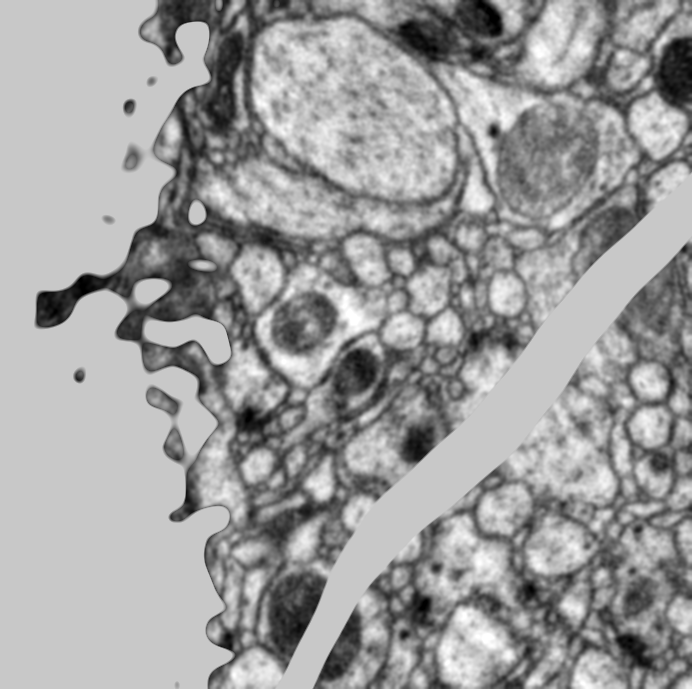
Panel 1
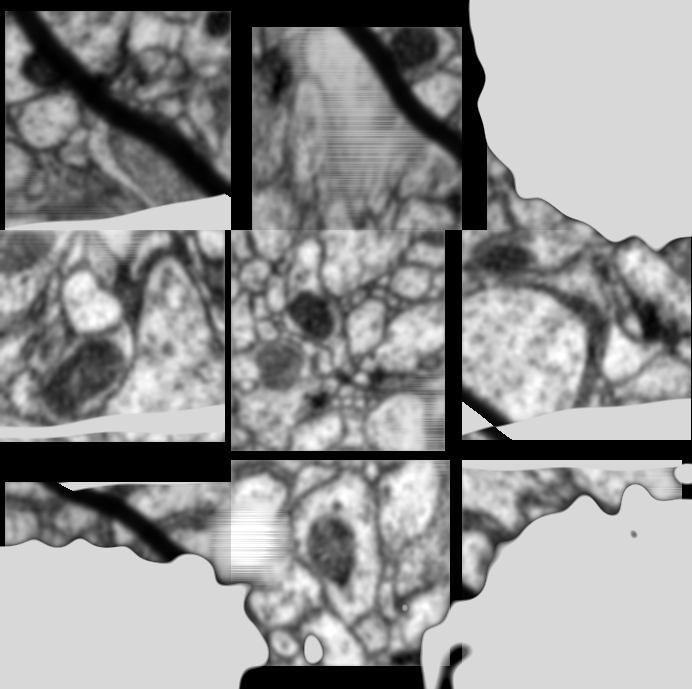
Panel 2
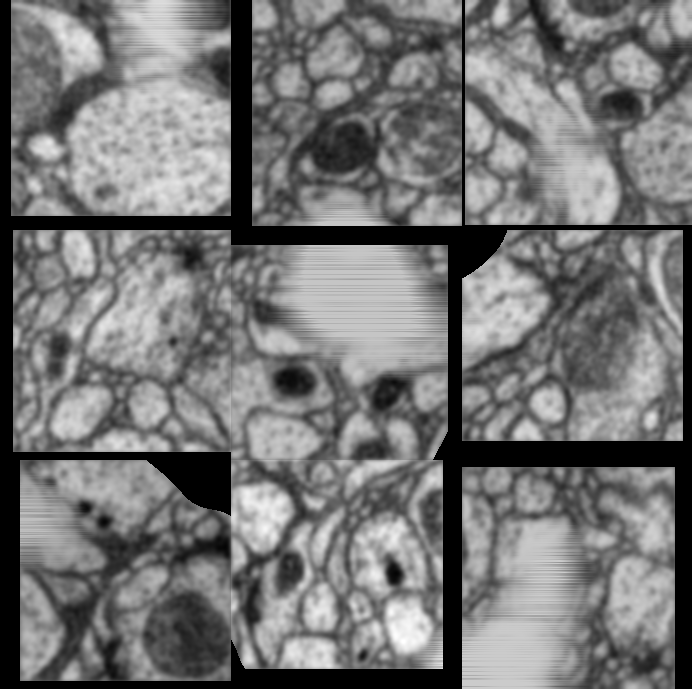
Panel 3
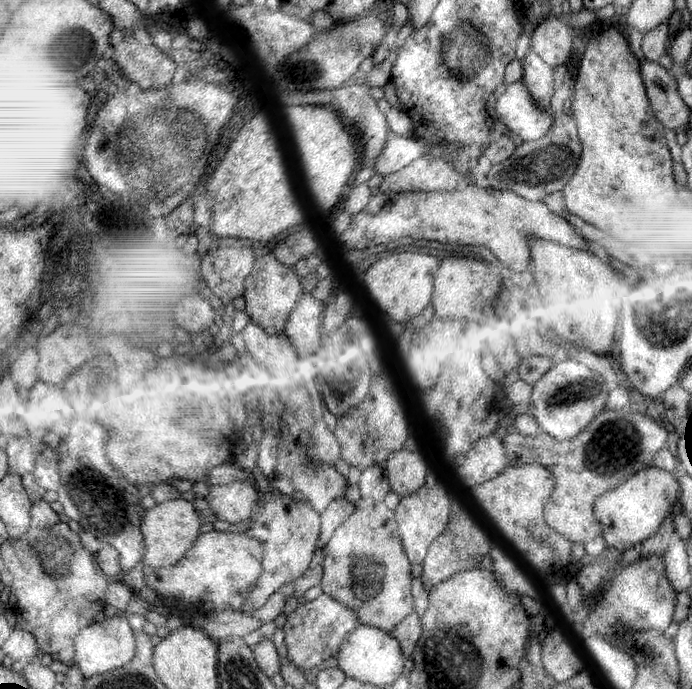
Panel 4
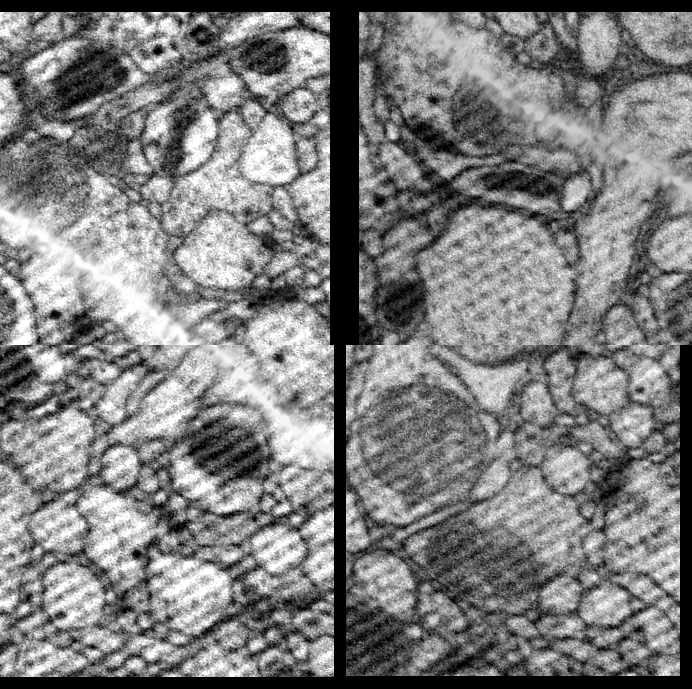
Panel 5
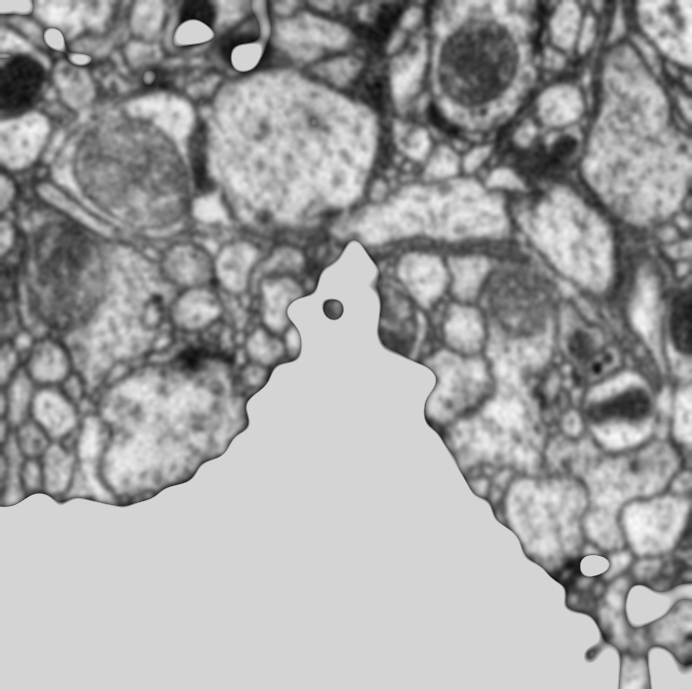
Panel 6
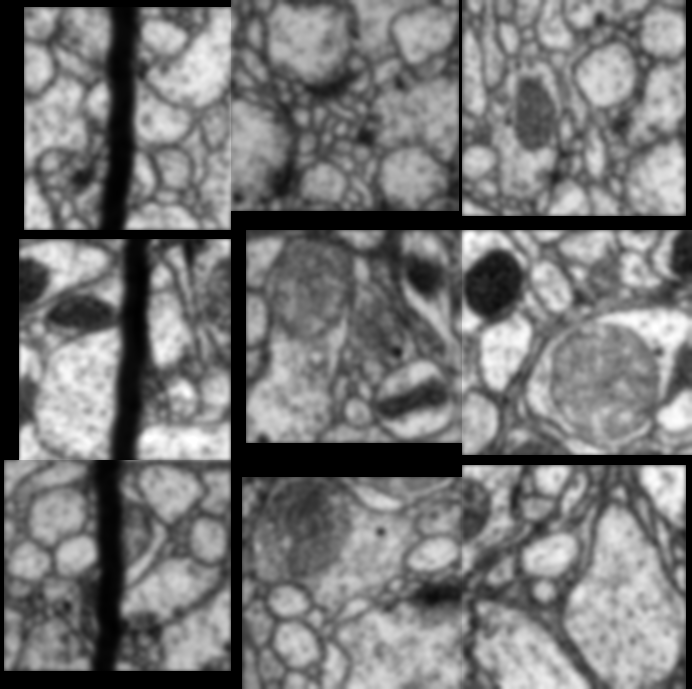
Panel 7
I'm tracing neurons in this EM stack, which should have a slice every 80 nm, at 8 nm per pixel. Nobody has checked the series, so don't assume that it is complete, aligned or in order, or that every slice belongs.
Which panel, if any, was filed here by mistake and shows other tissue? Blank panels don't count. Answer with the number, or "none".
none

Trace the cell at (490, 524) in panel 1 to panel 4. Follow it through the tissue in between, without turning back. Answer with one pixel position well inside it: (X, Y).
(234, 501)

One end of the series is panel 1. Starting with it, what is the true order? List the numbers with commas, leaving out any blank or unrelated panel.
1, 5, 7, 6, 3, 2, 4

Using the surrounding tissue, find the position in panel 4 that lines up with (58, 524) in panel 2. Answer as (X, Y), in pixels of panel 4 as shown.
(274, 254)

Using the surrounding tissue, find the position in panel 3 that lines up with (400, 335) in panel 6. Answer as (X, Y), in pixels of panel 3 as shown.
(433, 157)

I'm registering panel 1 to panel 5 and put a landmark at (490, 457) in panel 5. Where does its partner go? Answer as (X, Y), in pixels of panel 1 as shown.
(527, 223)

